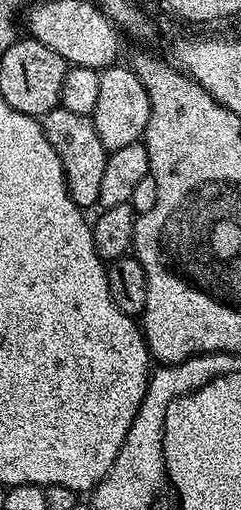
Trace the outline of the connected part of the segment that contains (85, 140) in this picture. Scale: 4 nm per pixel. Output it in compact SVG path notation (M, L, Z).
M57 109L43 116L42 126L64 166L64 180L68 183L70 197L81 209L95 208L100 201L102 173L106 170L109 151L102 145L91 118Z

